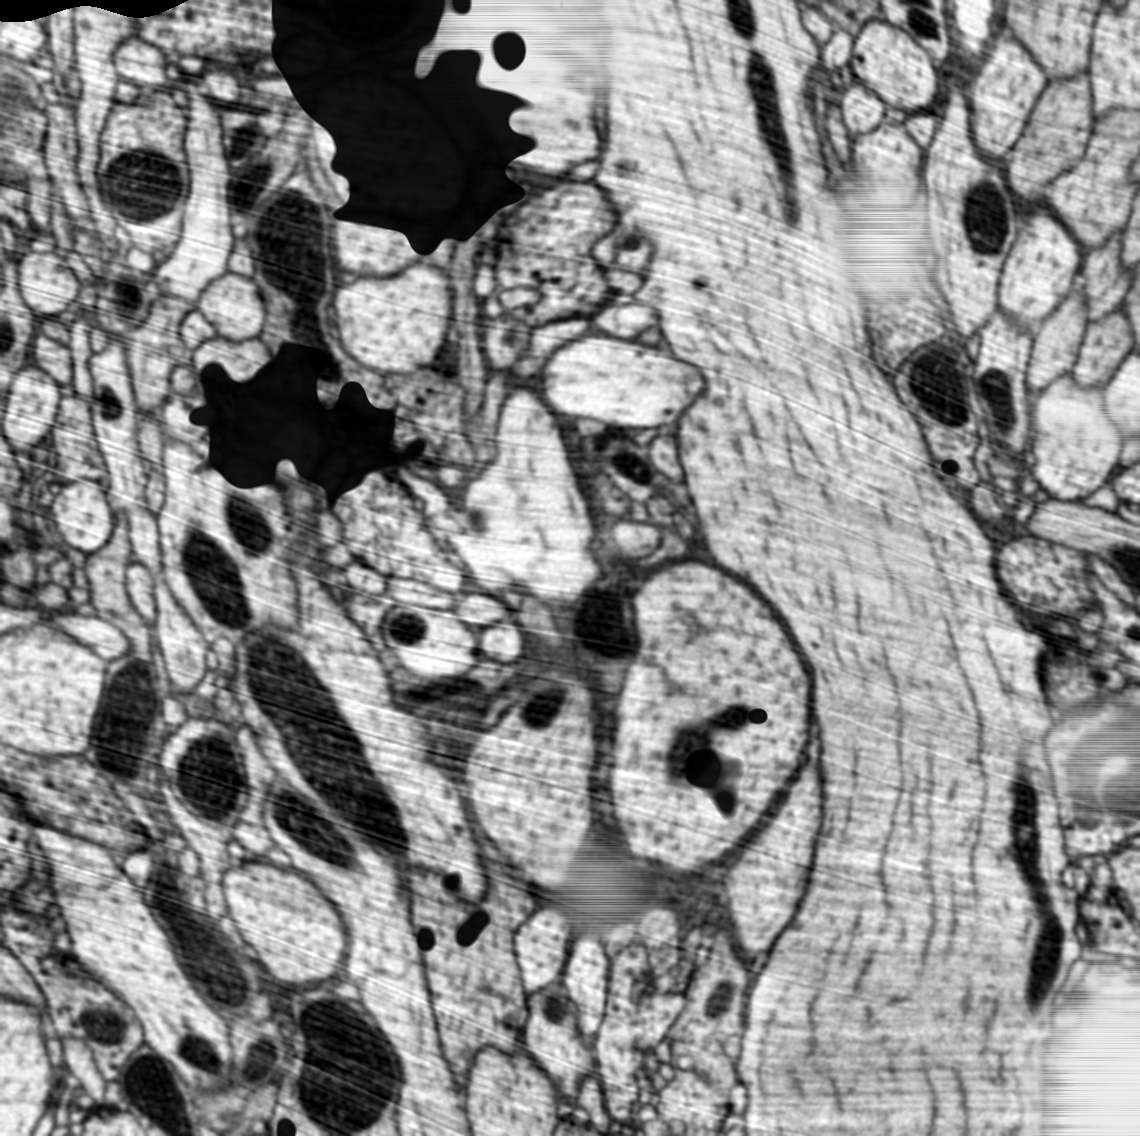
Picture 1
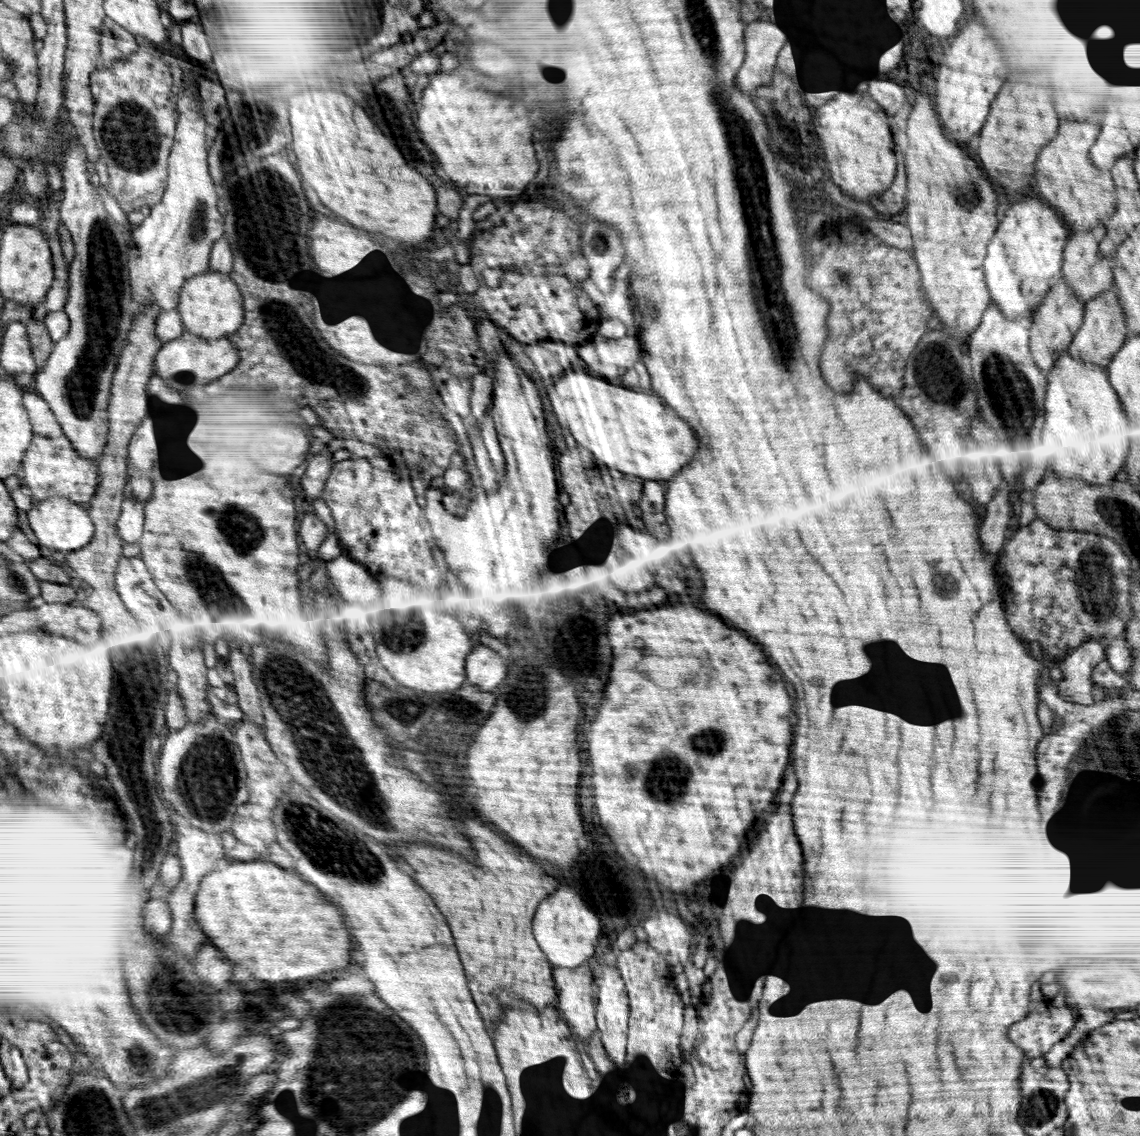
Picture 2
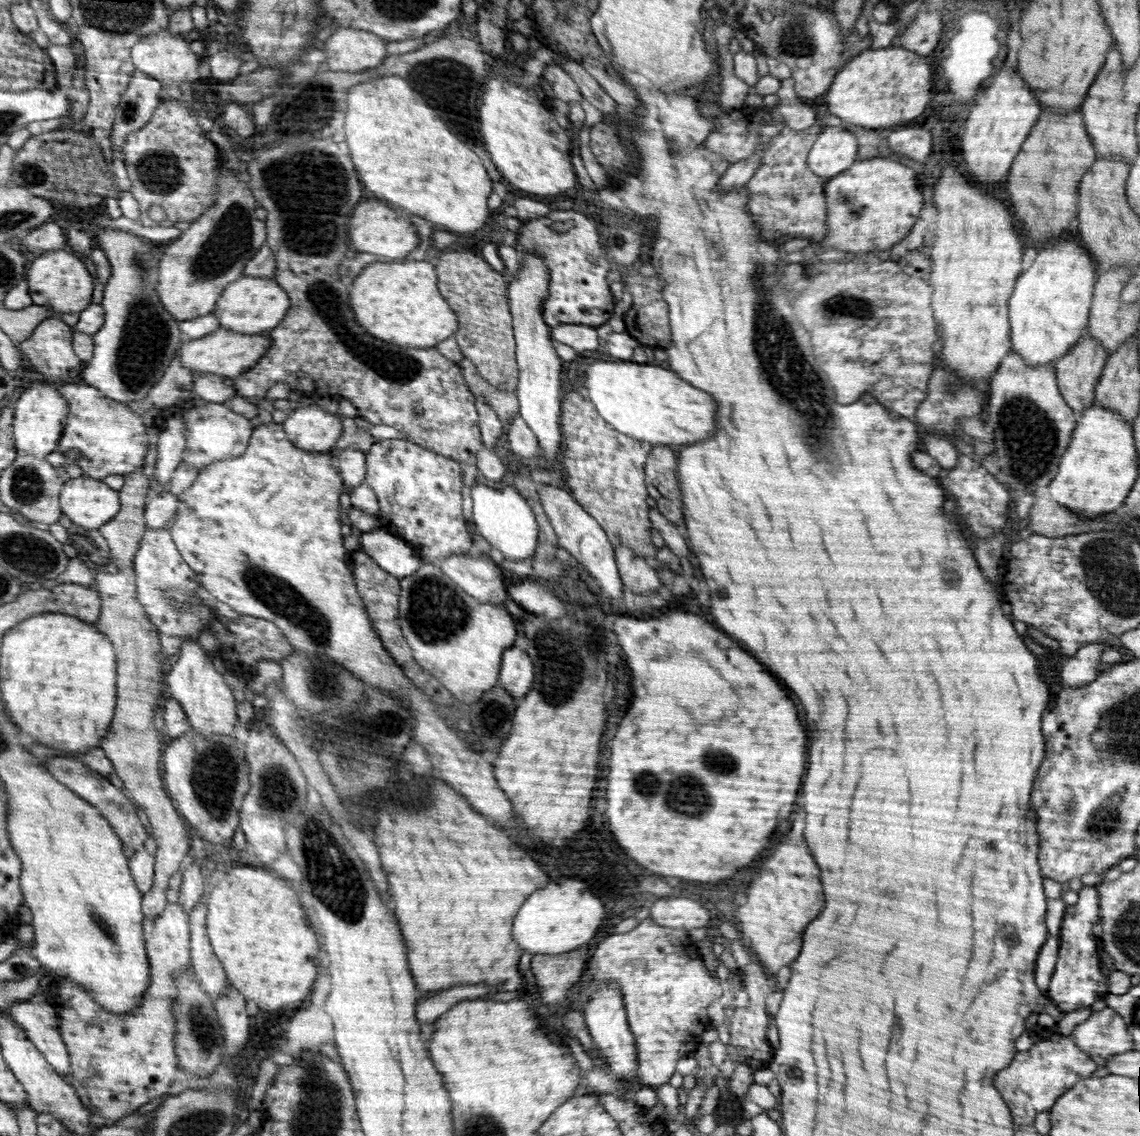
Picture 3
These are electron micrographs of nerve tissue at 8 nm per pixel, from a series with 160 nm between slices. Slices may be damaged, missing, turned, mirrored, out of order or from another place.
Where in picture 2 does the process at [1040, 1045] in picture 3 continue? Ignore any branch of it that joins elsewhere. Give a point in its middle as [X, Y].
[1036, 1035]

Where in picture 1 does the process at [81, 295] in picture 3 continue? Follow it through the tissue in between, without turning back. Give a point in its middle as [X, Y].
[49, 284]

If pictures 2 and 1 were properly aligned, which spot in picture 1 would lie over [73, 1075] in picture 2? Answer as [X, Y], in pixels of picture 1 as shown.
[139, 1047]

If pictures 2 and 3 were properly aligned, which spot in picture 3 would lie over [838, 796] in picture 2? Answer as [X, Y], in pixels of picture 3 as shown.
[849, 795]

